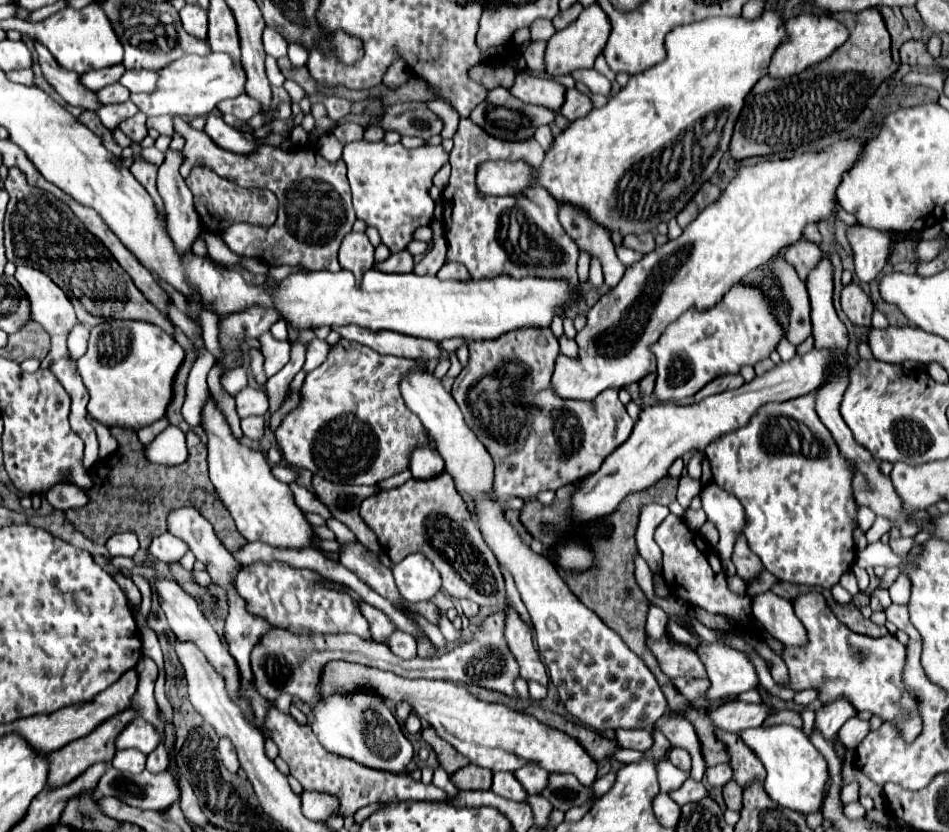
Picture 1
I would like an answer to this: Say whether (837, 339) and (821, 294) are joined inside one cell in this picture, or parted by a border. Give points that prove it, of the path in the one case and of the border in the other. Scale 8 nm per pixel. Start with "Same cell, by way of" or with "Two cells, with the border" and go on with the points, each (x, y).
Same cell, by way of (837, 334)

